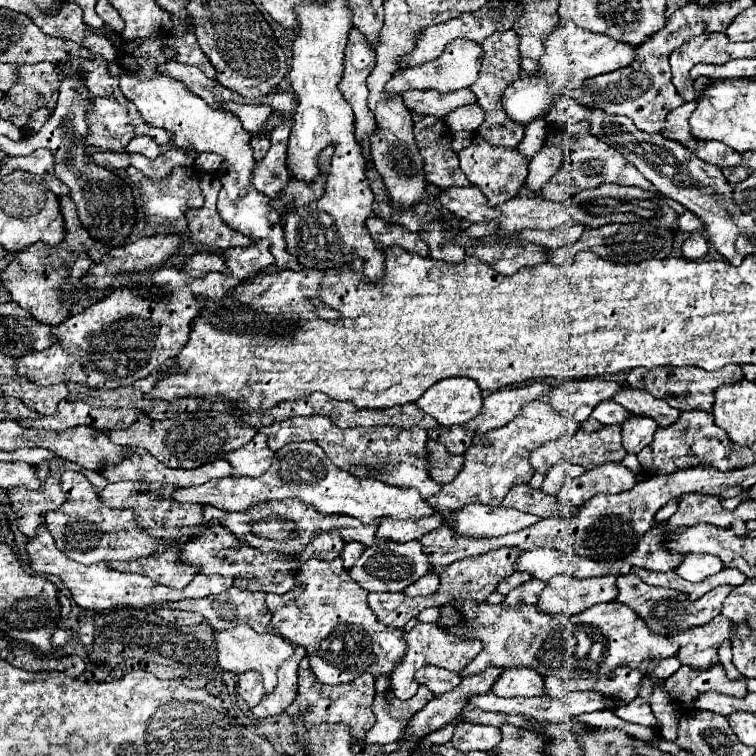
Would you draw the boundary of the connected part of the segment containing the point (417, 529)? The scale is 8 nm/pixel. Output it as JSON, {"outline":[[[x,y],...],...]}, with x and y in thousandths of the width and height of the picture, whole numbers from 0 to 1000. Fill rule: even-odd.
{"outline":[[[575,679],[562,687],[541,687],[541,689],[525,689],[525,687],[507,687],[496,702],[501,713],[515,713],[525,718],[538,716],[554,716],[567,702],[586,694],[586,681]]]}

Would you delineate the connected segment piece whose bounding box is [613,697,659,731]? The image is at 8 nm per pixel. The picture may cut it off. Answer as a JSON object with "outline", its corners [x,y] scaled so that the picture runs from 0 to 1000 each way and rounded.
{"outline":[[[843,922],[837,930],[832,933],[821,933],[811,940],[816,948],[821,948],[824,954],[829,956],[843,956],[843,959],[851,959],[851,962],[864,962],[872,967],[872,954],[869,948],[864,946],[861,935],[858,935],[858,927]]]}

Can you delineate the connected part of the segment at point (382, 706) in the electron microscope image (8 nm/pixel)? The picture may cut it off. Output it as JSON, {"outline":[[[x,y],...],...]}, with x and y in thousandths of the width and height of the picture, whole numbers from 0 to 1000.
{"outline":[[[554,906],[554,914],[541,927],[525,925],[517,914],[496,919],[493,943],[496,943],[499,954],[485,967],[483,978],[475,983],[478,985],[493,985],[493,983],[509,985],[509,983],[522,983],[522,980],[533,978],[533,970],[541,959],[541,951],[552,940],[557,940],[570,925],[573,925],[573,917],[562,906]]]}

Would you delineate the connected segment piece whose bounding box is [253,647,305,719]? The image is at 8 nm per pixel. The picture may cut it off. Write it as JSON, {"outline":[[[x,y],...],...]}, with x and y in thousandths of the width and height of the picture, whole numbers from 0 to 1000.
{"outline":[[[390,856],[385,872],[380,872],[366,885],[366,898],[369,898],[366,909],[361,911],[361,917],[353,917],[343,927],[343,933],[335,935],[335,946],[340,951],[372,946],[388,930],[388,925],[393,922],[393,882],[401,869],[403,869],[403,856]]]}

